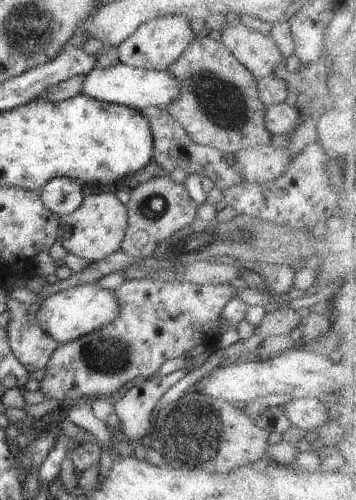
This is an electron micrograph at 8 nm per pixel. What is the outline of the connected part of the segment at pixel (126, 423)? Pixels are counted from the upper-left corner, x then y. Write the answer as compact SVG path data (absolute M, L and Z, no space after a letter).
M185 369L175 370L167 376L155 374L147 380L135 382L113 405L114 414L121 422L121 431L131 443L143 442L145 434L151 431L150 420L159 396L186 374Z

